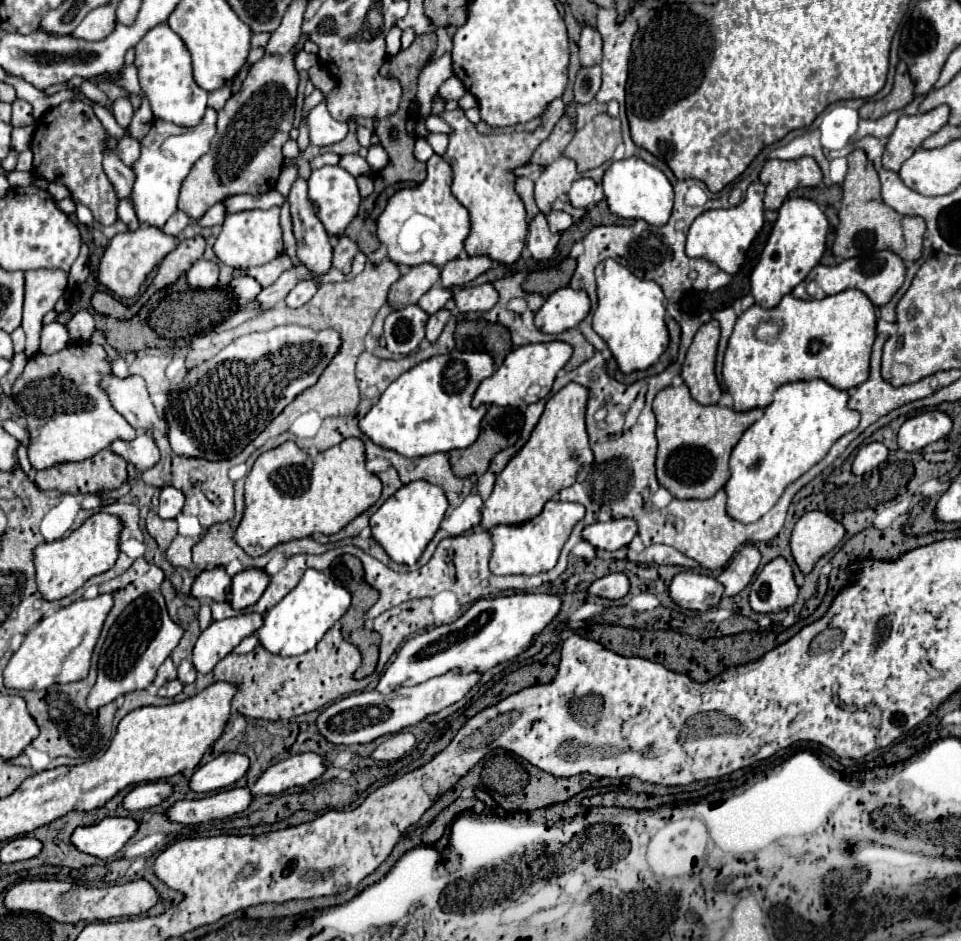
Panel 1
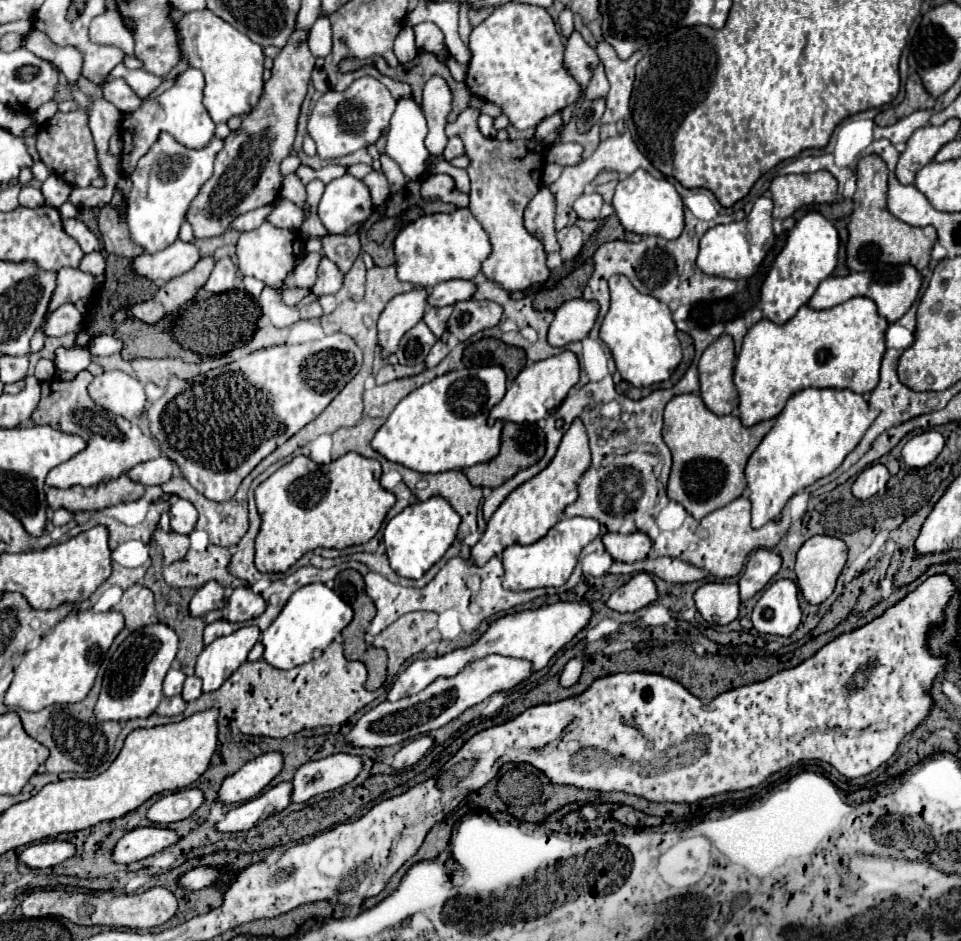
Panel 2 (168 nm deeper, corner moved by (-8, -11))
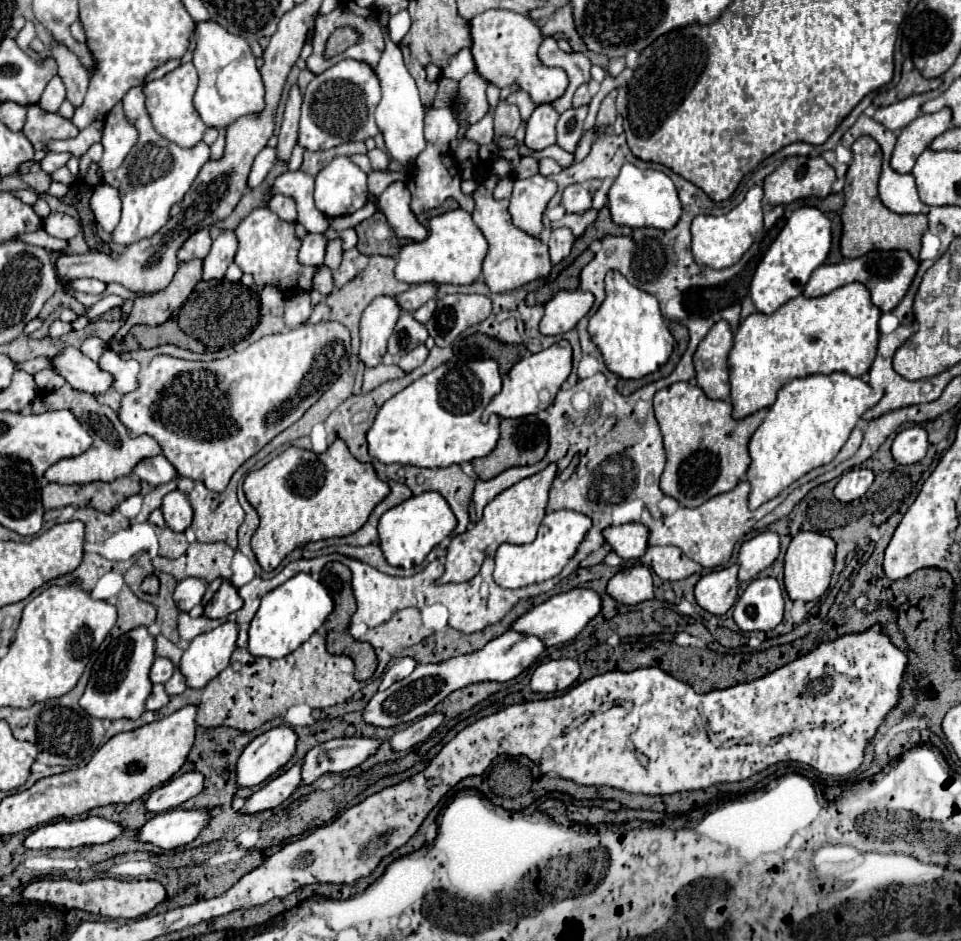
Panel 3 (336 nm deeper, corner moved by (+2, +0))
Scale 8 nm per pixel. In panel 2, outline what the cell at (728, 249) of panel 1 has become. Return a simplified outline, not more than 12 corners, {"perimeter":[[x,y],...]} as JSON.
{"perimeter":[[760,196],[744,220],[710,228],[696,266],[750,278],[774,244],[773,208]]}

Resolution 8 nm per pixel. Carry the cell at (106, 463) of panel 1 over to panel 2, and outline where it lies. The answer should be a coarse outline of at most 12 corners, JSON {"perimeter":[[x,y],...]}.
{"perimeter":[[126,474],[96,488],[48,488],[50,508],[104,510],[138,500]]}

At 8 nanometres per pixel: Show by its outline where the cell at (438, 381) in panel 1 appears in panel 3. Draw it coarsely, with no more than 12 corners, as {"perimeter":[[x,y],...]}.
{"perimeter":[[452,359],[388,399],[368,431],[380,463],[486,457],[498,363]]}

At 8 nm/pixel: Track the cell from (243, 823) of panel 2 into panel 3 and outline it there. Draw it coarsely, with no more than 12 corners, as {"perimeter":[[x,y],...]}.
{"perimeter":[[302,765],[248,797],[242,813],[278,807],[302,783]]}

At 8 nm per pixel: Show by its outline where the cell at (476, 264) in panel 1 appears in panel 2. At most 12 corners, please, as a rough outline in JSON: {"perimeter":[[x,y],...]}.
{"perimeter":[[446,280],[428,294],[430,306],[472,298],[472,280]]}

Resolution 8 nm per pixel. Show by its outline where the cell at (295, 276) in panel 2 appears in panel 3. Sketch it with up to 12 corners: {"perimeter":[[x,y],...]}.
{"perimeter":[[308,233],[298,259],[302,265],[322,265],[328,239]]}

